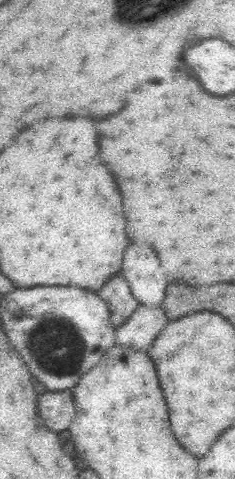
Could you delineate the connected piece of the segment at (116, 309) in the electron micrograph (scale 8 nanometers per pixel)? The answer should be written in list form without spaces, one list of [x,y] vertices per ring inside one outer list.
[[[118,273],[116,277],[112,276],[97,294],[108,305],[110,324],[112,324],[114,331],[124,325],[124,322],[139,306],[136,298],[132,296],[130,286],[124,281],[122,273]]]

